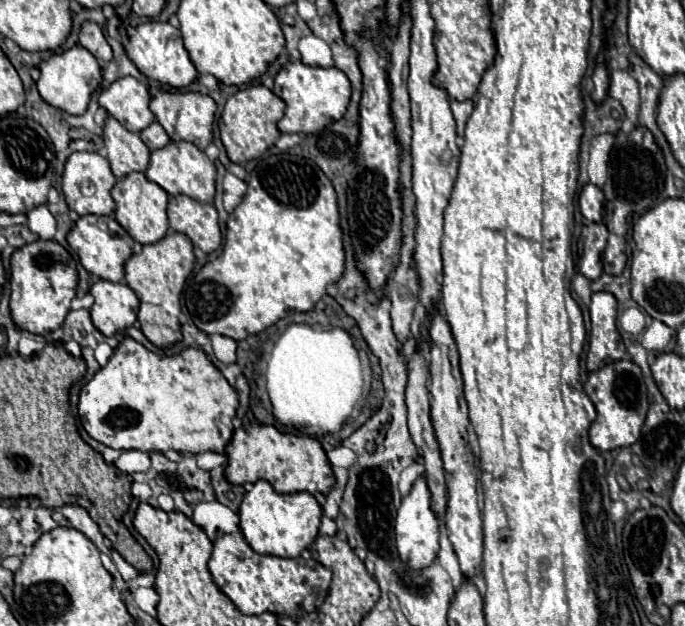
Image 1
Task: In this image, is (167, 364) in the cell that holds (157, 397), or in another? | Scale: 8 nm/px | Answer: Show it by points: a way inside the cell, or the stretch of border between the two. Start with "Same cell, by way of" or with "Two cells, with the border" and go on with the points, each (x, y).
Same cell, by way of (165, 381)

